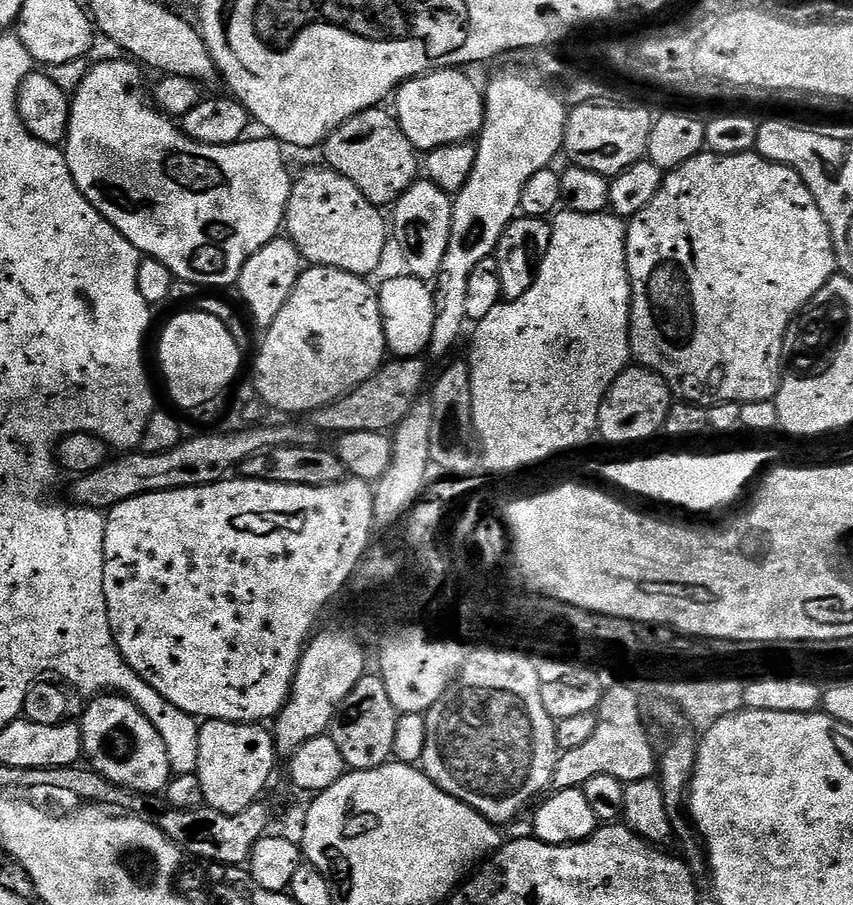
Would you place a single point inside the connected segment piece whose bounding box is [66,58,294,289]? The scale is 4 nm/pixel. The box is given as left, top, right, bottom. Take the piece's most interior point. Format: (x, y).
(202, 210)

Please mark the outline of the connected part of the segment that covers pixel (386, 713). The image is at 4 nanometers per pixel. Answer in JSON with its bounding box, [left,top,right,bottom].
[330,674,398,772]

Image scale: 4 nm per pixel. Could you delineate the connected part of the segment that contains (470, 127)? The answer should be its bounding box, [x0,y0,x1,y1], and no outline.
[394,67,484,154]

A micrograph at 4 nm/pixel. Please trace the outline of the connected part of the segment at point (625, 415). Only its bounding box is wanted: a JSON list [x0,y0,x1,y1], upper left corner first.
[596,366,674,444]

